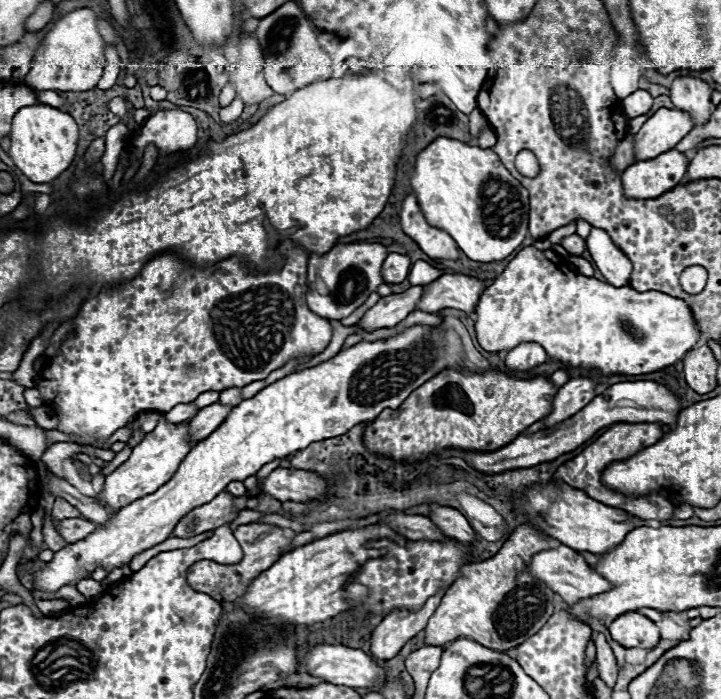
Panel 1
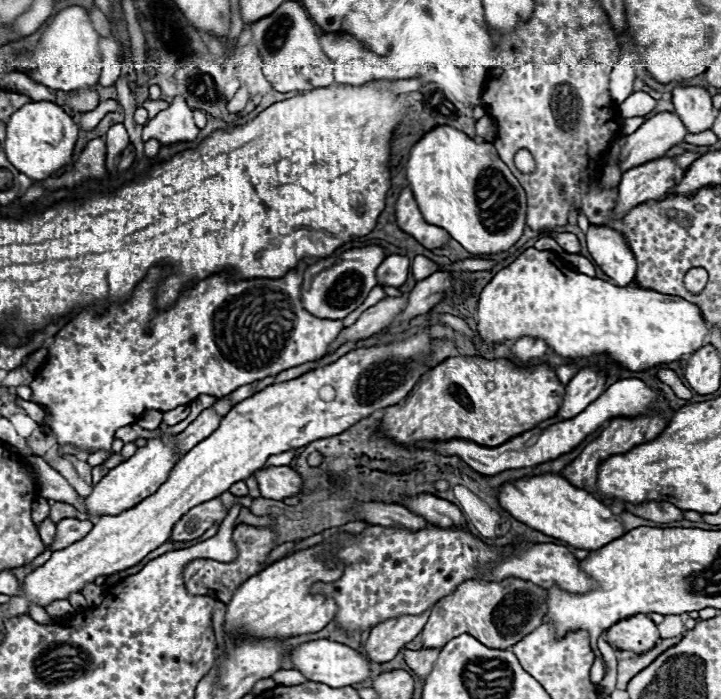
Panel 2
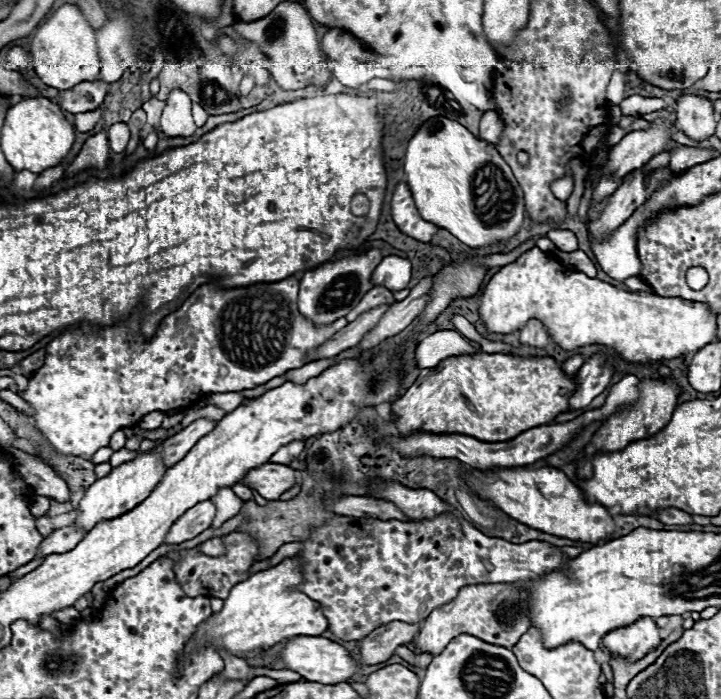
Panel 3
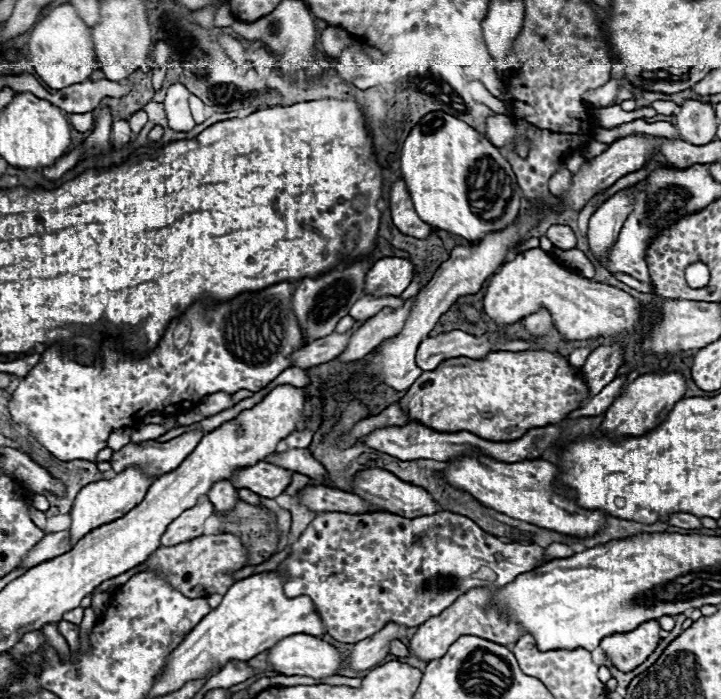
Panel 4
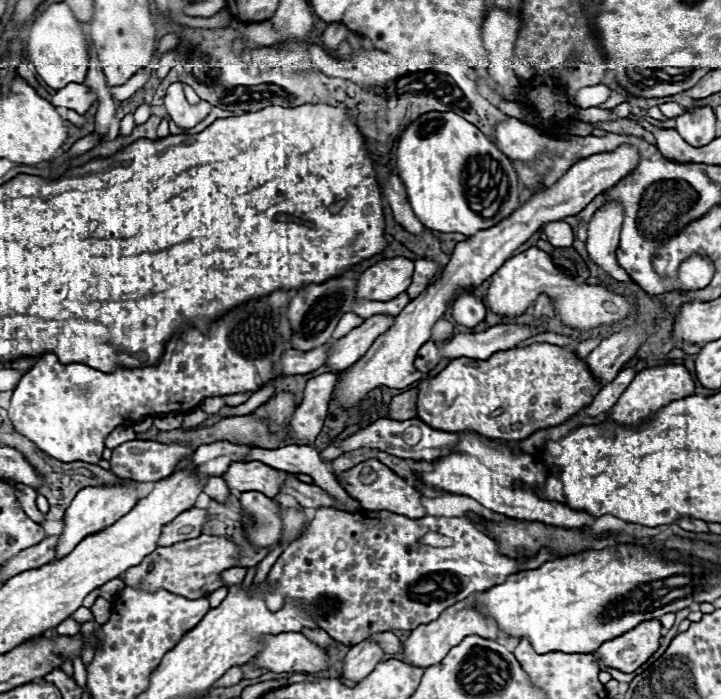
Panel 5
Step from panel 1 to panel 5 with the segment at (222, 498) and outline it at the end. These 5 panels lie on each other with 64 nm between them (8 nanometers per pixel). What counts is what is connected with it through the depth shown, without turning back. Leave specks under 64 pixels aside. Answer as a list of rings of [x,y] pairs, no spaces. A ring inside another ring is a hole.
[[[190,508],[184,514],[178,514],[172,522],[168,522],[162,528],[158,546],[172,546],[176,542],[198,538],[204,518],[206,518],[206,510],[202,508]]]

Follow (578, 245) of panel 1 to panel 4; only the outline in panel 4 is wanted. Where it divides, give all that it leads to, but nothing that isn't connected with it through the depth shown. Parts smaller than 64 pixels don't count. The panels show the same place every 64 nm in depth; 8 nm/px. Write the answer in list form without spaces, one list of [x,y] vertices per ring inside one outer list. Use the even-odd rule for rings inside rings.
[[[554,224],[548,228],[546,236],[550,238],[550,242],[556,246],[556,248],[562,248],[562,250],[570,250],[576,246],[576,236],[574,232],[570,230],[570,226],[562,226],[562,224]]]

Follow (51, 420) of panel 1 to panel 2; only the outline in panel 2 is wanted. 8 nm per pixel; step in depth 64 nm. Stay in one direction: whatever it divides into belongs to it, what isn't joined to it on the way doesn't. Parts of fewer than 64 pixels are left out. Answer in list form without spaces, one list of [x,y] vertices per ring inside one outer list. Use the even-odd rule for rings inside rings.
[[[17,397],[16,403],[18,406],[23,408],[33,420],[42,425],[44,420],[44,410],[38,406],[38,404],[31,401],[25,401],[20,397]]]

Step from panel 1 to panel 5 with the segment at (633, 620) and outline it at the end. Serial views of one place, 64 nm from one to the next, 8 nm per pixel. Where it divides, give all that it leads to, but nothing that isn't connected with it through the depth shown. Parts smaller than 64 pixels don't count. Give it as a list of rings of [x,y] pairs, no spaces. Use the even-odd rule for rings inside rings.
[[[658,620],[640,622],[640,626],[624,632],[612,642],[604,642],[596,654],[604,666],[634,672],[638,670],[660,646],[662,624]]]

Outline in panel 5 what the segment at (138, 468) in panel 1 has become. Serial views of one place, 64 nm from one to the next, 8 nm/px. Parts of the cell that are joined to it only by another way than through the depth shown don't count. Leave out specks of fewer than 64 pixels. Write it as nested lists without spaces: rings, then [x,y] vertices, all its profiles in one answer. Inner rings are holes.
[[[128,480],[124,486],[88,486],[82,488],[76,498],[72,500],[72,506],[68,506],[66,514],[64,514],[64,528],[60,534],[60,540],[56,544],[56,556],[54,560],[60,560],[64,556],[70,554],[70,550],[84,540],[90,534],[98,534],[102,530],[106,530],[108,526],[112,526],[116,520],[120,520],[128,510],[132,510],[132,506],[138,502],[138,494],[136,494],[136,482]]]

